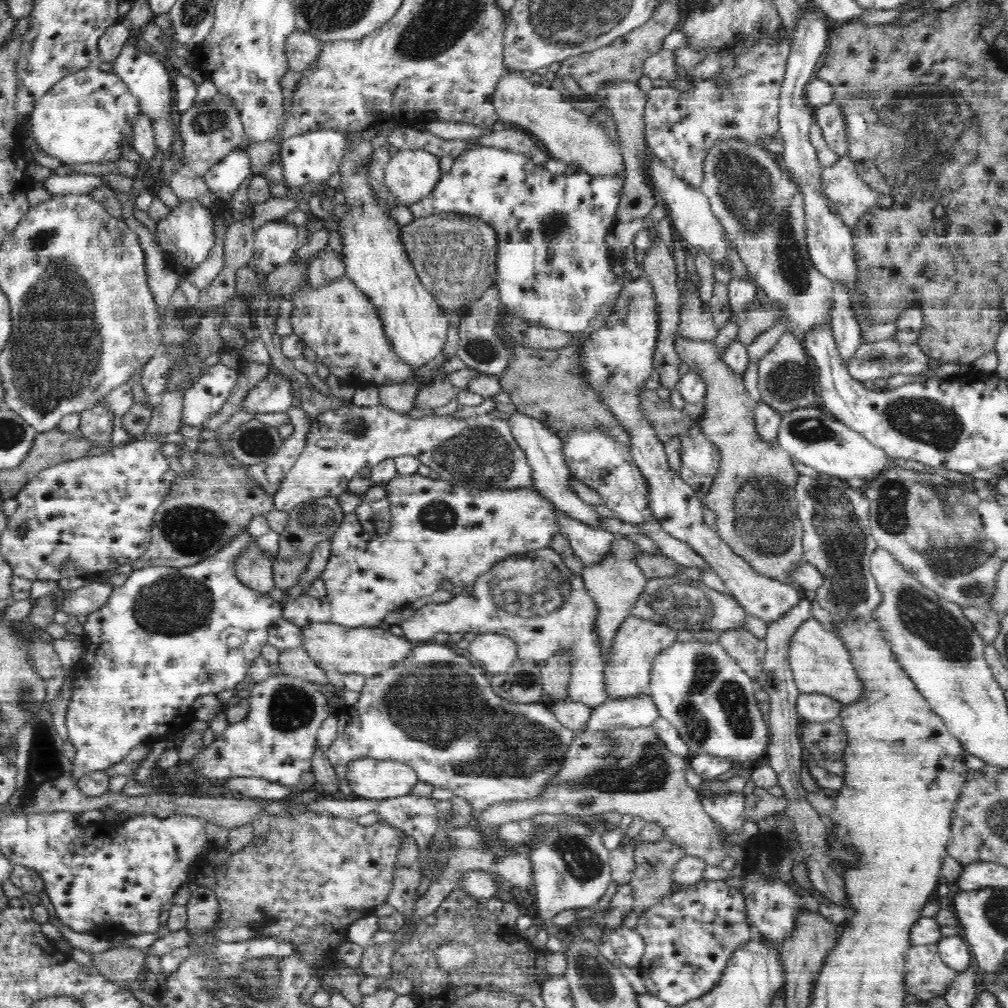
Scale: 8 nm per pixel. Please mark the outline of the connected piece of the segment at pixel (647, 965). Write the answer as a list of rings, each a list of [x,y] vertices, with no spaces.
[[[706,879],[675,893],[668,893],[659,903],[641,912],[635,929],[645,944],[643,957],[637,967],[644,986],[649,995],[655,995],[672,1007],[680,1007],[690,1000],[705,996],[724,972],[733,950],[738,945],[744,945],[754,934],[752,924],[747,919],[743,893],[726,885],[723,880]]]

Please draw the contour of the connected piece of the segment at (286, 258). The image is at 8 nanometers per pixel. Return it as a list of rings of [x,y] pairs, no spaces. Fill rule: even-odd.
[[[281,219],[270,220],[255,228],[254,254],[244,267],[250,268],[256,276],[258,272],[268,276],[276,267],[290,262],[296,250],[308,244],[309,237],[304,229],[298,230]]]

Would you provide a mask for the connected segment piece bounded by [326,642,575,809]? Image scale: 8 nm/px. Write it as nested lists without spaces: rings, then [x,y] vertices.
[[[420,642],[414,644],[410,649],[408,658],[404,661],[398,662],[394,668],[387,670],[380,675],[365,677],[366,684],[359,692],[358,702],[353,706],[346,705],[340,709],[336,714],[340,726],[338,726],[337,739],[333,741],[327,750],[327,759],[333,766],[337,782],[339,782],[339,791],[342,798],[353,798],[354,794],[348,788],[348,782],[345,782],[345,766],[352,760],[358,760],[364,757],[370,757],[378,760],[396,759],[413,768],[417,774],[417,780],[428,782],[434,788],[449,788],[452,790],[454,796],[463,798],[472,807],[472,809],[486,809],[489,805],[497,803],[506,803],[509,801],[529,800],[529,798],[536,798],[537,794],[541,792],[546,784],[560,769],[562,762],[564,762],[565,752],[568,750],[569,744],[572,744],[575,734],[569,728],[566,728],[553,714],[552,707],[544,704],[543,701],[538,703],[515,703],[508,702],[500,696],[496,696],[492,692],[492,685],[490,684],[490,675],[484,668],[477,667],[467,656],[467,653],[462,654],[456,648],[448,644]]]

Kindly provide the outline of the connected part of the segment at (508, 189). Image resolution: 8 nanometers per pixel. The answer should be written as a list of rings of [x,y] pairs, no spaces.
[[[476,143],[453,160],[451,169],[449,174],[442,176],[432,193],[408,206],[414,218],[452,212],[482,219],[496,231],[498,276],[493,286],[508,315],[550,331],[586,332],[600,307],[608,300],[618,298],[624,286],[612,272],[613,259],[608,254],[605,240],[608,230],[618,221],[625,176],[591,176],[586,172],[555,176],[547,167],[536,165],[524,154]]]

